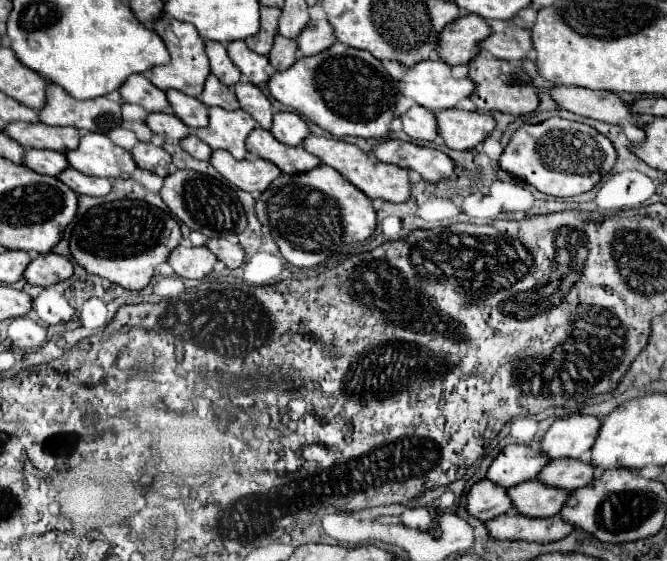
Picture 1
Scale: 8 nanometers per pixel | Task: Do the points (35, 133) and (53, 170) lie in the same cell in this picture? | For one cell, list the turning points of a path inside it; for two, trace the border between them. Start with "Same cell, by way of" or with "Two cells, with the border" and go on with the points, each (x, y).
Two cells, with the border (27, 149), (46, 149), (66, 154)

